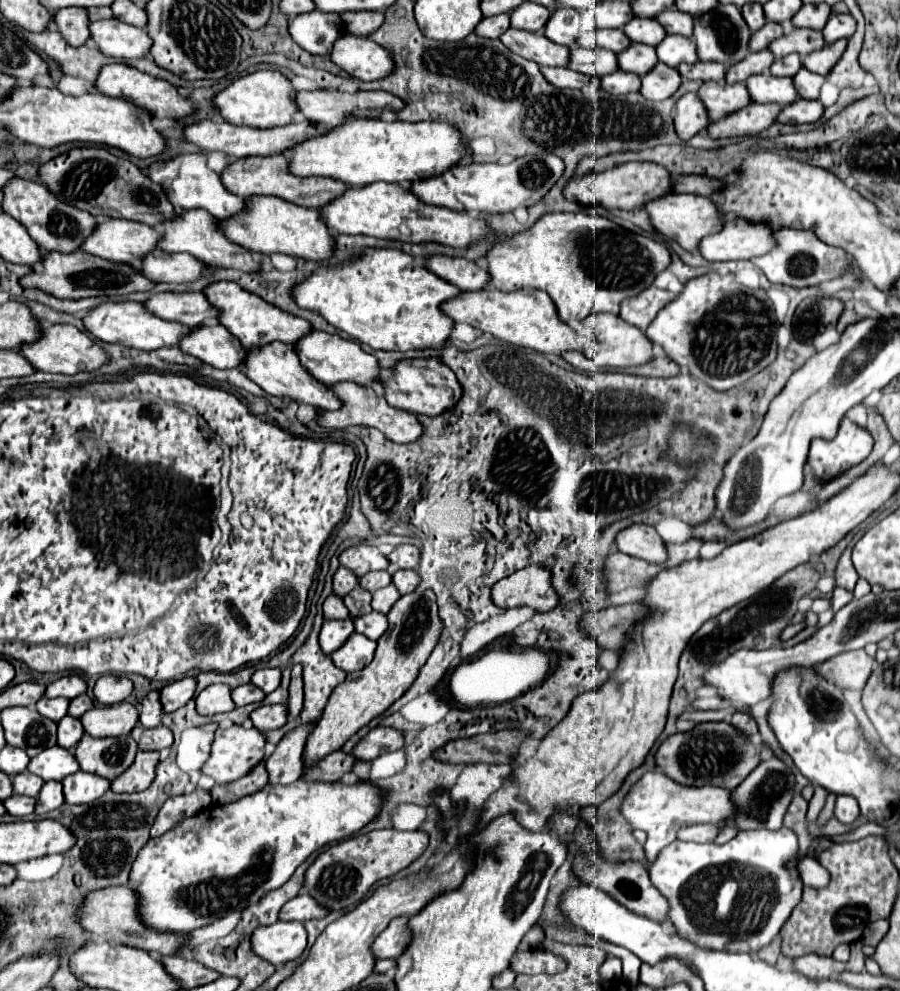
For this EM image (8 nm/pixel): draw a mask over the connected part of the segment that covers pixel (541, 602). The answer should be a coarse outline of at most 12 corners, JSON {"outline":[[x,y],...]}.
{"outline":[[526,566],[492,586],[498,608],[552,610],[550,572]]}

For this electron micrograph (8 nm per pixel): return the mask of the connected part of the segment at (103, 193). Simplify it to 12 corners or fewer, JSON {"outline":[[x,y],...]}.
{"outline":[[100,146],[38,168],[54,196],[96,218],[156,228],[158,184]]}

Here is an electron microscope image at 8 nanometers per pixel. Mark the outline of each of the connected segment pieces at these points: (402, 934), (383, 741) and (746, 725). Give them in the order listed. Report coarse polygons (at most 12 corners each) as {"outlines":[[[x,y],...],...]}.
{"outlines":[[[406,916],[394,918],[372,944],[376,960],[396,958],[410,942]],[[372,728],[352,750],[356,760],[374,760],[404,746],[404,734]],[[736,712],[732,724],[754,736],[758,724],[748,712]]]}

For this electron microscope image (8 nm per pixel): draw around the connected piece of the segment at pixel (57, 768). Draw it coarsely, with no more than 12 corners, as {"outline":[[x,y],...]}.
{"outline":[[46,748],[28,764],[42,780],[62,780],[78,772],[74,754]]}

